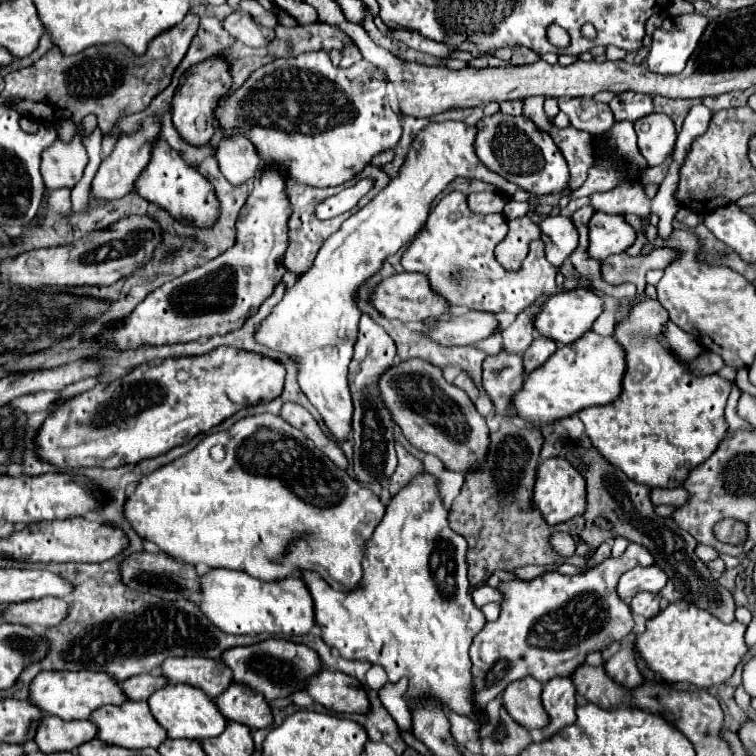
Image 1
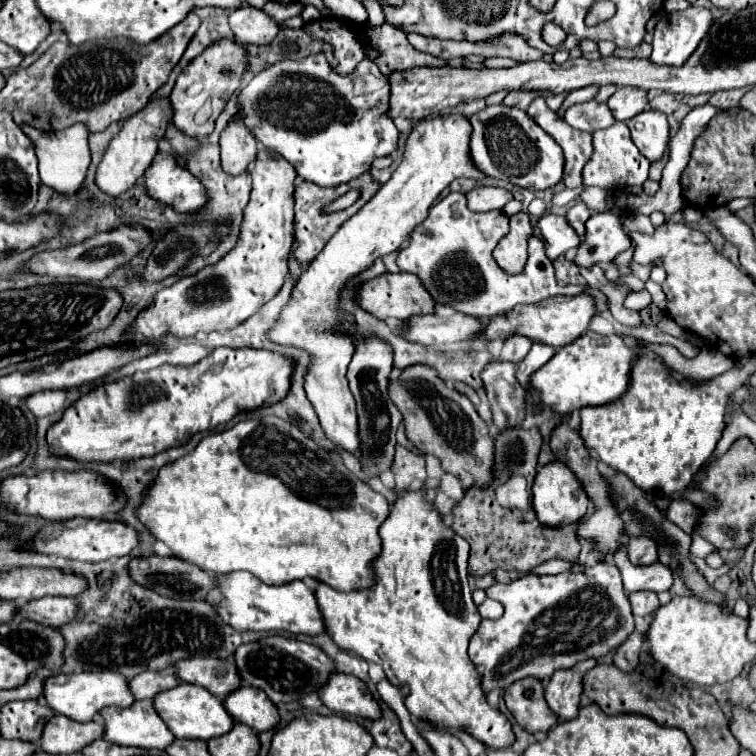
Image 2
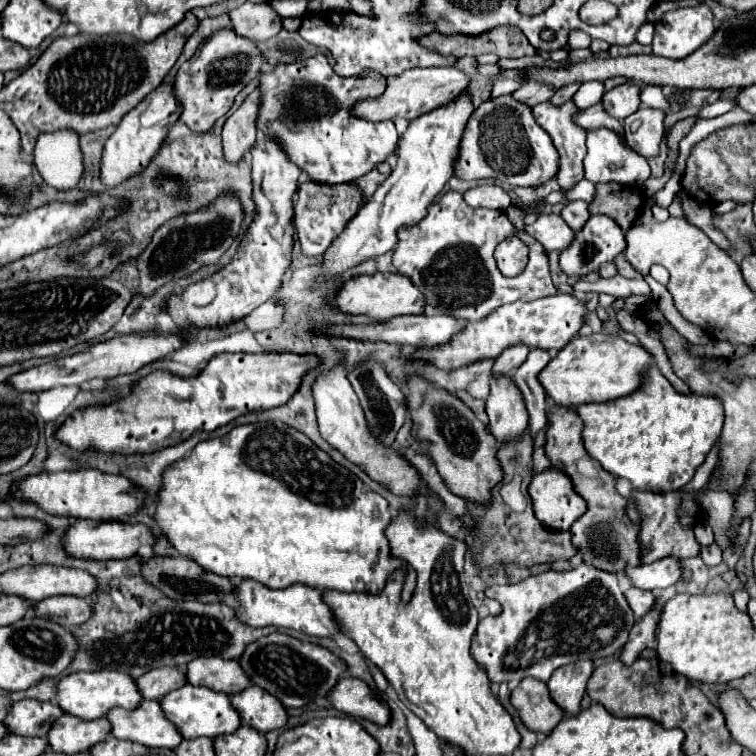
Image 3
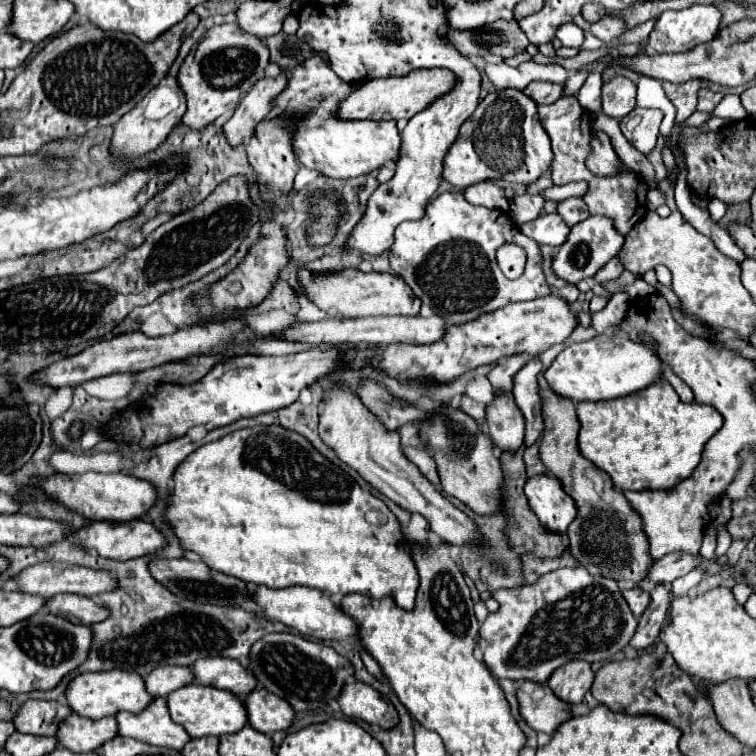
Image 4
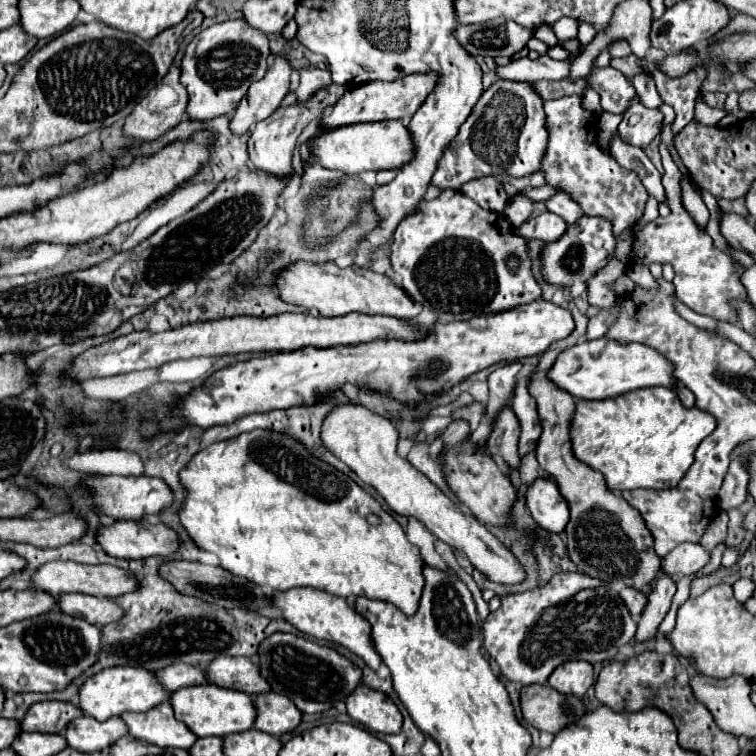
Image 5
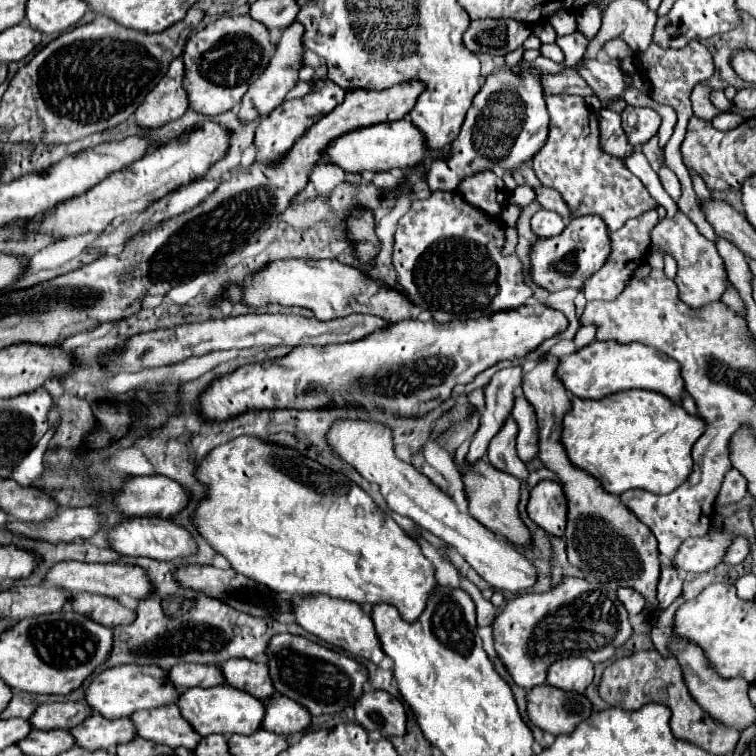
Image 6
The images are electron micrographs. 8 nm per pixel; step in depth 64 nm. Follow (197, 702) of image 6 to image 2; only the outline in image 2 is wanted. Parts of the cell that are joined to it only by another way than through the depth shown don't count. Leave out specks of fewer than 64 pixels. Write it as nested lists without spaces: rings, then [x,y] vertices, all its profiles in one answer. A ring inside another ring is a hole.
[[[182,682],[176,688],[170,688],[166,692],[156,694],[154,708],[178,738],[188,738],[188,734],[222,736],[224,732],[230,732],[230,728],[234,728],[234,718],[226,712],[224,700],[214,696],[212,692],[208,692],[206,688],[200,688],[200,686],[194,686],[194,684]]]

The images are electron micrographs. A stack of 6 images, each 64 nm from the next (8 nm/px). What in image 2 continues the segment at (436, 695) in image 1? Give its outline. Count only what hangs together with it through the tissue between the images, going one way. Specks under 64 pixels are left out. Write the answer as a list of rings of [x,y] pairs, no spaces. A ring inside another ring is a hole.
[[[420,490],[406,492],[394,504],[388,520],[380,526],[382,554],[374,564],[376,584],[368,590],[338,592],[326,584],[318,584],[316,598],[324,614],[326,630],[342,650],[354,650],[368,662],[384,668],[386,678],[394,686],[408,686],[404,704],[410,714],[444,728],[444,732],[466,732],[486,748],[502,750],[516,742],[510,720],[492,708],[482,690],[482,676],[468,658],[468,642],[480,624],[480,614],[472,602],[468,586],[468,542],[452,528],[442,524],[440,514],[430,502],[424,502]]]

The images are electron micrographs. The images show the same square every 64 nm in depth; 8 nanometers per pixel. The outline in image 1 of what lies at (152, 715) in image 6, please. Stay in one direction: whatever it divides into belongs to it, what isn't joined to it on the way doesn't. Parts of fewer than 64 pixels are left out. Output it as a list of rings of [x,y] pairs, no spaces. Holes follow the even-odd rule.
[[[124,702],[122,706],[104,706],[92,714],[98,726],[98,738],[122,748],[158,748],[168,734],[154,720],[148,702]]]

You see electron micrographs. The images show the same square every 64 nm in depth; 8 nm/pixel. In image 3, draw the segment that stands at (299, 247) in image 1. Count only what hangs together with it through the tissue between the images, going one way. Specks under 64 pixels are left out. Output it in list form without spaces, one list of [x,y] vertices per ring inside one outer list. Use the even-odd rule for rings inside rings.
[[[306,182],[298,190],[298,202],[294,206],[294,220],[302,244],[304,254],[322,254],[330,248],[334,238],[346,228],[352,216],[358,212],[362,204],[360,190],[356,184],[318,184]]]

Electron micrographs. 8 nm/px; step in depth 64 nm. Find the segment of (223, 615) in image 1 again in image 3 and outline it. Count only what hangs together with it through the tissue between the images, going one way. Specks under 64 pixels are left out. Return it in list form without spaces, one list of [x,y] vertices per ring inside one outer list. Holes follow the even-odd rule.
[[[242,580],[242,584],[236,590],[236,598],[240,602],[240,608],[236,610],[240,620],[256,628],[278,626],[278,628],[298,630],[298,632],[304,632],[308,636],[318,636],[318,638],[330,638],[340,632],[340,624],[334,612],[328,610],[328,604],[324,602],[322,592],[304,584],[292,584],[282,590],[272,590],[260,582]]]

